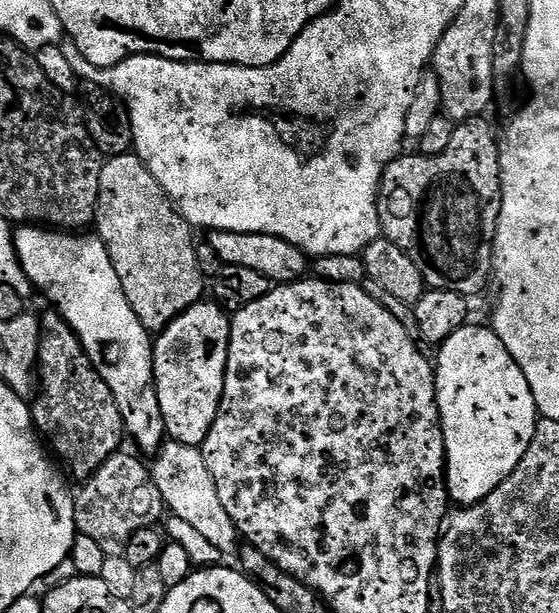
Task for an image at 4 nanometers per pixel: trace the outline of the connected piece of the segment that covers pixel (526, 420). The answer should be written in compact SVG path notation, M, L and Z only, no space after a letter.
M468 322L444 344L438 345L437 352L439 357L433 360L435 397L447 451L447 494L456 505L476 504L493 494L493 490L517 470L525 450L529 450L533 442L535 425L540 419L539 410L535 407L528 380L521 374L521 366L517 366L509 350L505 350L505 342L501 342L494 328L478 328L474 322Z

